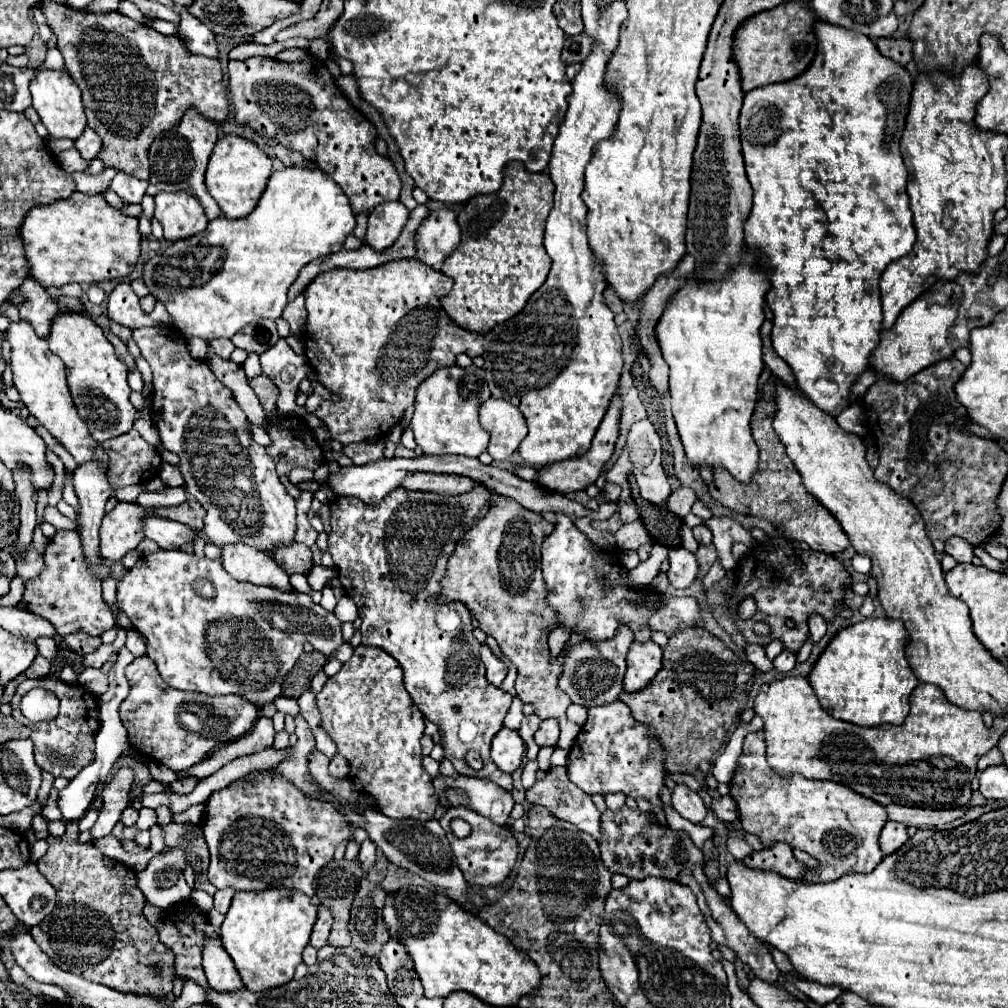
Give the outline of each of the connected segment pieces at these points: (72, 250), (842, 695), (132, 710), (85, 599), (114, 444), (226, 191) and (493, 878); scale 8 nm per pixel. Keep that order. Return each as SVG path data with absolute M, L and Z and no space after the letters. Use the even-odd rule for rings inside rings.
M73 192L67 200L31 208L31 212L27 212L27 216L23 218L23 224L19 226L19 240L23 240L25 260L31 268L31 278L43 286L61 288L69 282L91 284L131 274L141 252L141 234L137 226L139 220L135 216L125 216L121 210L109 206L101 194L89 196L83 192Z
M867 618L839 630L815 662L809 684L821 706L837 720L857 726L903 724L917 678L905 658L907 632L899 620Z
M149 656L135 658L125 668L125 676L131 692L119 706L119 714L129 732L131 746L175 772L189 770L217 750L219 744L241 738L257 718L257 706L241 696L207 696L167 686Z
M57 530L53 540L49 542L45 554L45 568L35 580L25 582L25 600L29 602L29 610L51 620L55 624L59 636L67 636L71 632L87 632L89 636L101 636L105 630L115 626L113 612L105 604L101 596L101 582L91 572L87 558L83 554L81 536L75 530Z
M137 430L127 432L125 436L111 438L100 443L109 456L109 484L117 490L129 484L141 484L145 478L159 474L161 456L157 448L147 444Z
M227 134L221 140L217 140L213 148L207 174L205 174L205 184L211 196L215 198L215 202L219 204L223 216L243 218L255 210L263 190L267 188L271 174L273 174L271 158L261 148L257 148L253 142L241 136Z
M449 808L443 818L439 820L439 824L445 828L447 832L447 838L449 838L449 844L453 848L453 854L455 854L455 860L457 860L457 866L461 868L463 876L473 882L473 884L481 884L481 886L489 886L489 884L499 884L503 882L515 860L517 860L517 840L513 838L511 830L507 826L499 826L495 822L491 822L489 818L483 818L479 816L477 812L469 810L469 808ZM455 816L461 816L465 822L469 822L471 826L471 834L467 838L455 838L451 828L449 828L449 822L455 818Z

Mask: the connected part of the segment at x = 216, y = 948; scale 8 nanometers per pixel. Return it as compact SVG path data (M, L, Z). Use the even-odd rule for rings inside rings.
M207 940L203 948L203 968L205 976L209 980L209 986L215 988L215 992L235 992L243 988L239 972L235 972L235 964L231 956L223 950L221 940Z

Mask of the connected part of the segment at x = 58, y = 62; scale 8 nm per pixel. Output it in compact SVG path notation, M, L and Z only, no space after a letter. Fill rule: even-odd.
M57 48L48 49L44 65L49 69L65 69L64 59L61 52Z

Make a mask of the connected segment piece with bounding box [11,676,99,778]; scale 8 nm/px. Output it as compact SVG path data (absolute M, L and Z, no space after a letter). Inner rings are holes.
M51 676L39 678L39 680L25 680L17 686L17 692L11 700L13 706L13 718L25 726L31 728L31 740L35 746L35 762L41 770L53 774L53 776L63 776L63 778L75 778L85 764L91 762L95 756L93 742L95 742L95 732L99 730L99 710L97 710L97 696L87 692L81 686L67 686L61 680L53 680ZM31 688L45 688L51 690L59 702L61 702L61 712L57 718L49 722L31 722L21 714L21 698L31 690Z

